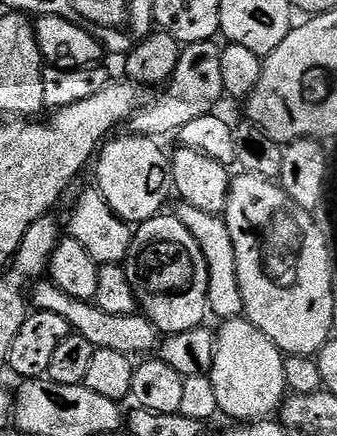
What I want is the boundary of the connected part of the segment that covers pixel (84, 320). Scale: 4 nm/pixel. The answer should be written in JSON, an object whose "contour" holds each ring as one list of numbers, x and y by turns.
{"contour":[[52,282,38,283,32,289,31,304,38,312,50,312,59,314,59,318,67,318,70,329,76,335,87,338,87,342,91,342,94,349,115,350,130,358,141,358,149,354,144,352,149,352,152,348,154,351,159,344,157,328,143,314,131,316,107,314,107,310,99,310,96,303,71,298,71,294,63,294,63,290,59,290,59,286,55,286]]}

